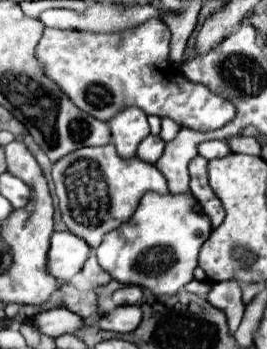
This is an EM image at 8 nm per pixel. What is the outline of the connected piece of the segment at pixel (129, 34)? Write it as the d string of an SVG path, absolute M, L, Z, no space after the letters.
M149 19L141 25L135 25L133 29L123 29L117 33L63 31L47 27L37 45L37 59L43 63L45 75L53 79L79 109L101 121L109 121L119 111L131 105L141 107L147 115L169 117L183 129L213 131L233 121L235 105L231 105L231 101L227 101L219 93L211 93L205 85L187 81L187 77L183 77L181 73L181 67L169 61L169 39L169 27L159 19Z

